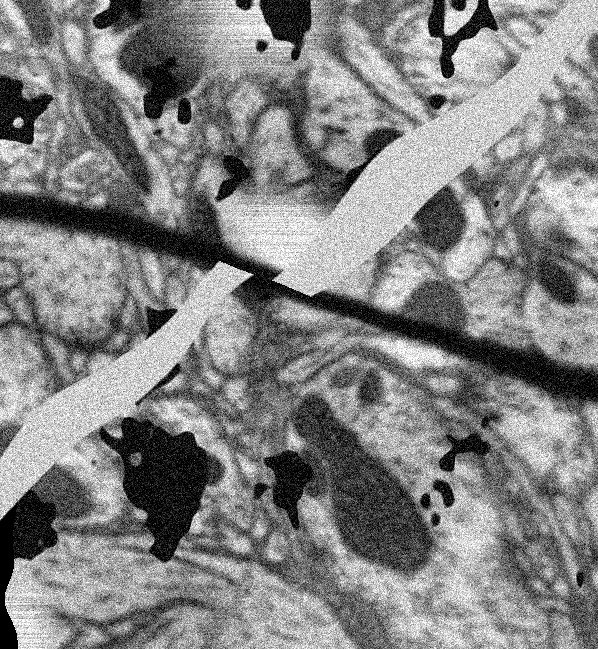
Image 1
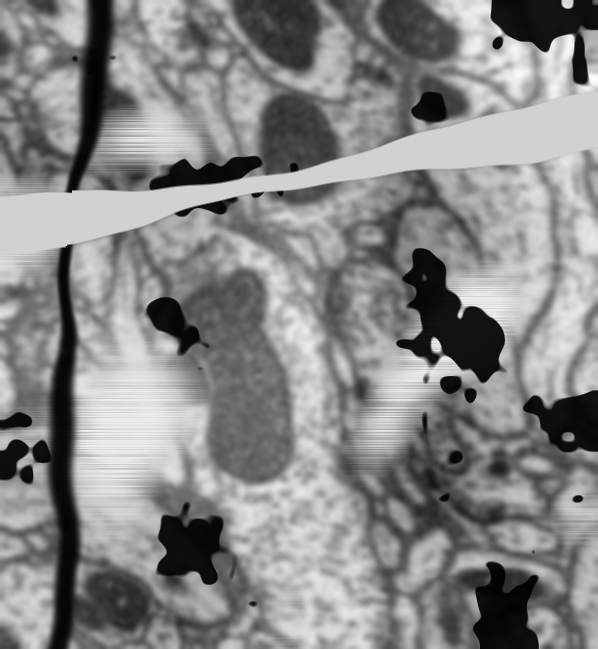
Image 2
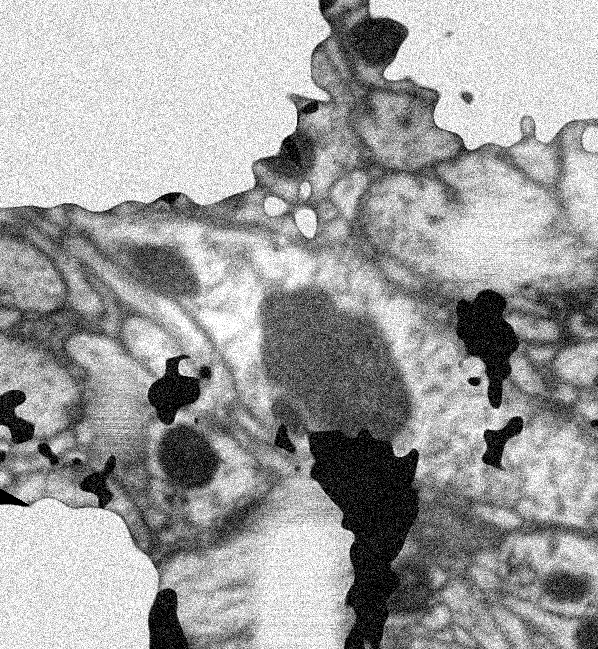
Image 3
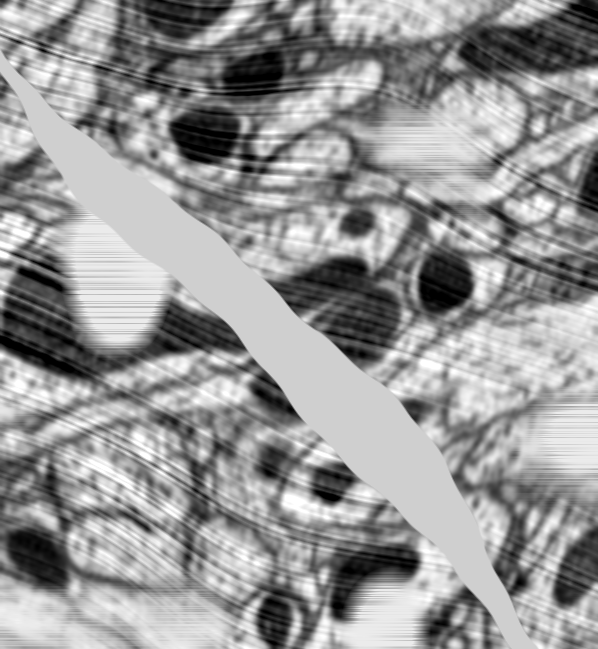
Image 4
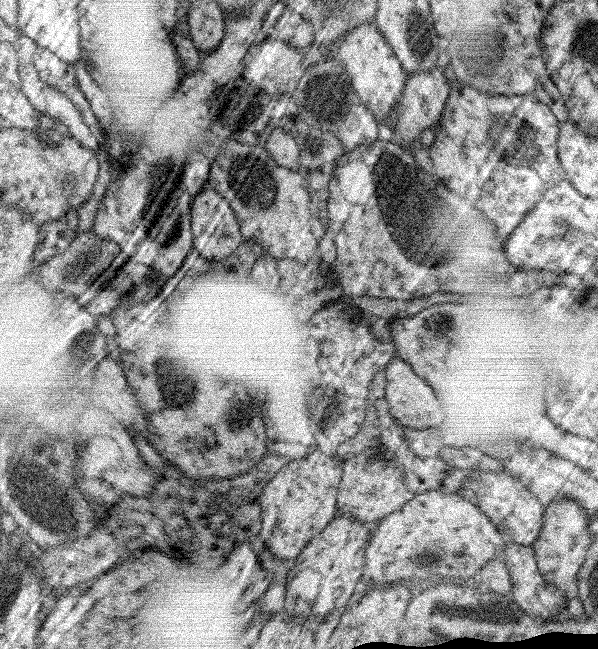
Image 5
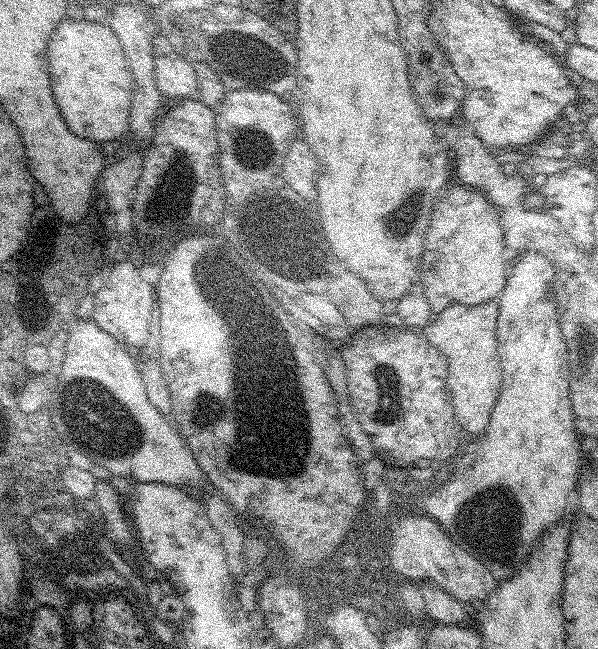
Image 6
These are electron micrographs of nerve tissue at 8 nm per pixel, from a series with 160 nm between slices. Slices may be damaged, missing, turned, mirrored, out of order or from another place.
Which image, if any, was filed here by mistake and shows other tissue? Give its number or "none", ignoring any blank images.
5

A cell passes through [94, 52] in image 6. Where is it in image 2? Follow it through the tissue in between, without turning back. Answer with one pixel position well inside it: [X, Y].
[72, 101]

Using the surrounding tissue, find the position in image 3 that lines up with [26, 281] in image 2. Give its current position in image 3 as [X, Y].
[87, 388]

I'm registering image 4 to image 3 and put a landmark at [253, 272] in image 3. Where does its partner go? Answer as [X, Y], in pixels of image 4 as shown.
[307, 295]

